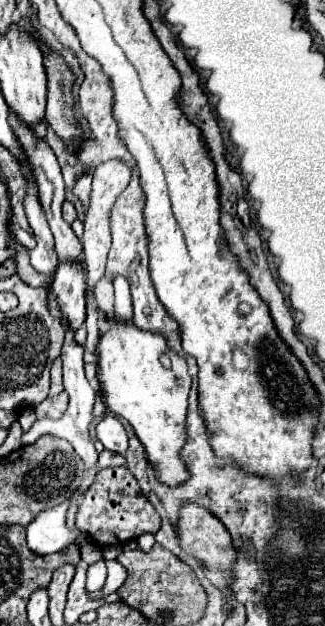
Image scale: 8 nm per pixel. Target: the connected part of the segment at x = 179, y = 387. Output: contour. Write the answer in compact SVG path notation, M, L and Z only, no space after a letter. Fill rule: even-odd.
M115 320L111 322L111 328L101 334L97 348L99 348L99 356L101 356L97 376L99 376L99 386L105 394L105 402L107 402L109 410L127 418L129 424L135 428L135 434L141 440L141 444L145 446L149 460L155 464L157 476L161 482L165 482L169 486L185 482L189 478L189 474L185 470L183 460L179 458L179 450L185 444L185 414L187 414L187 398L189 398L189 388L191 388L191 376L189 376L185 358L171 352L161 334L145 332L133 324L123 324L123 322L115 322ZM161 358L169 358L169 366L165 366L161 362Z

